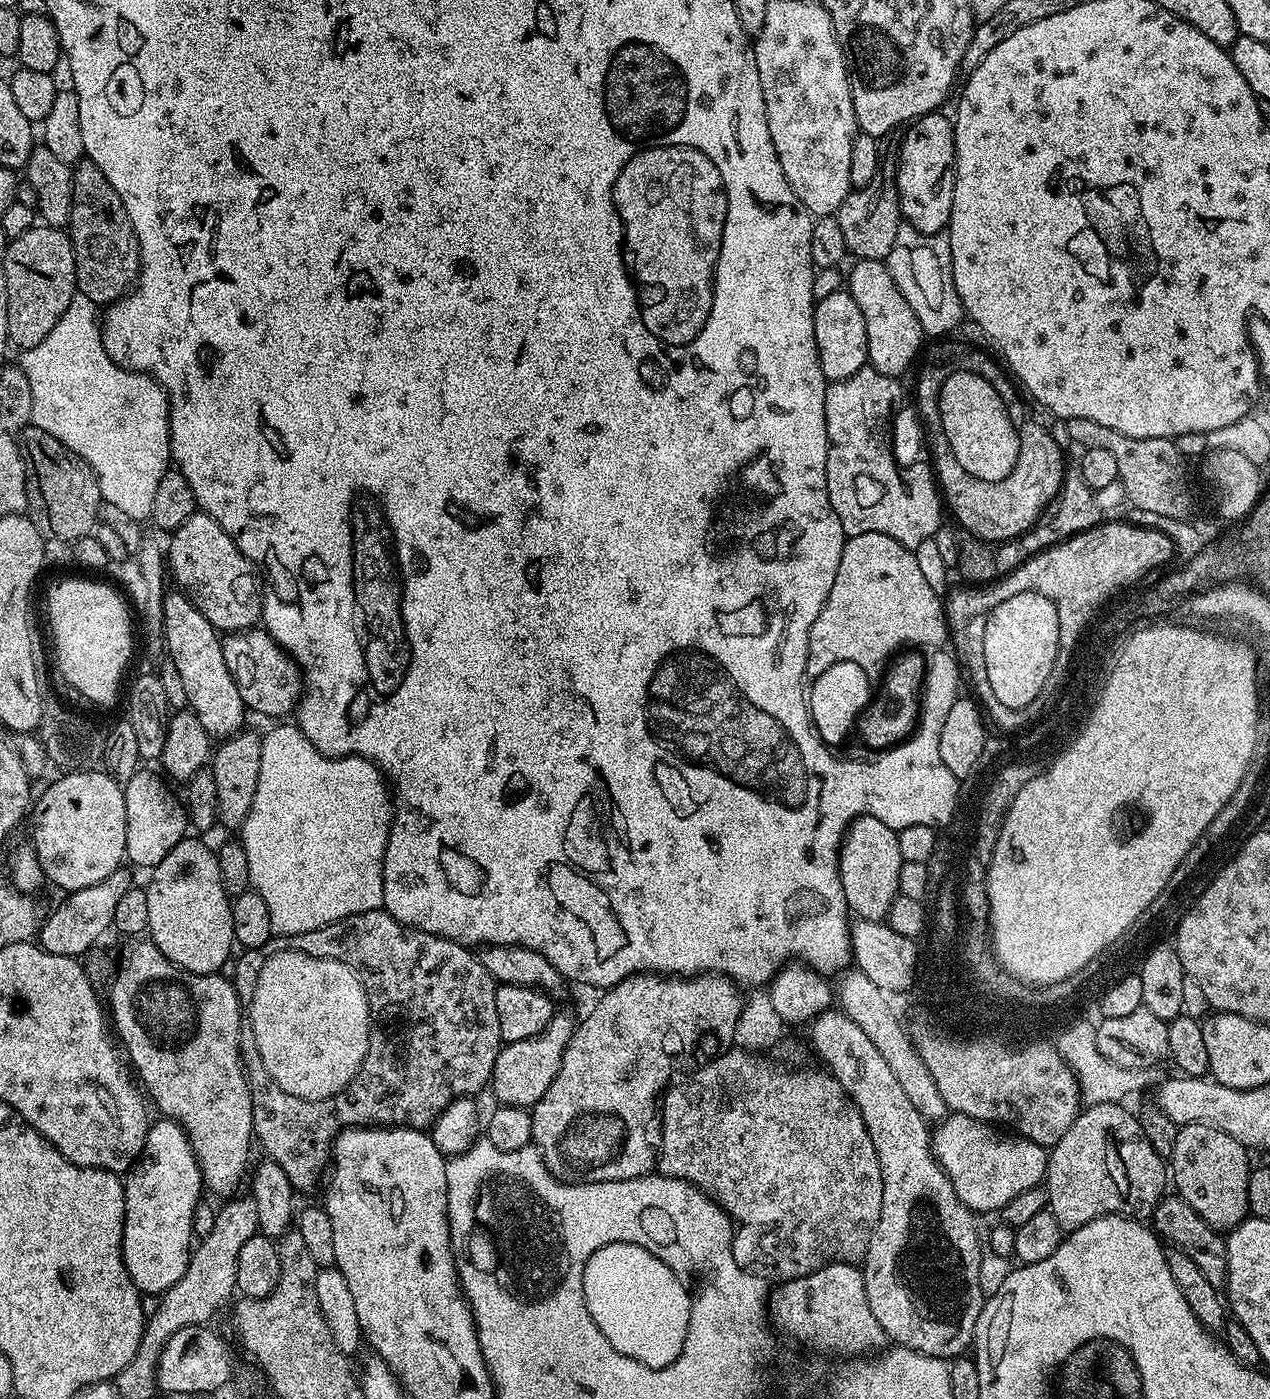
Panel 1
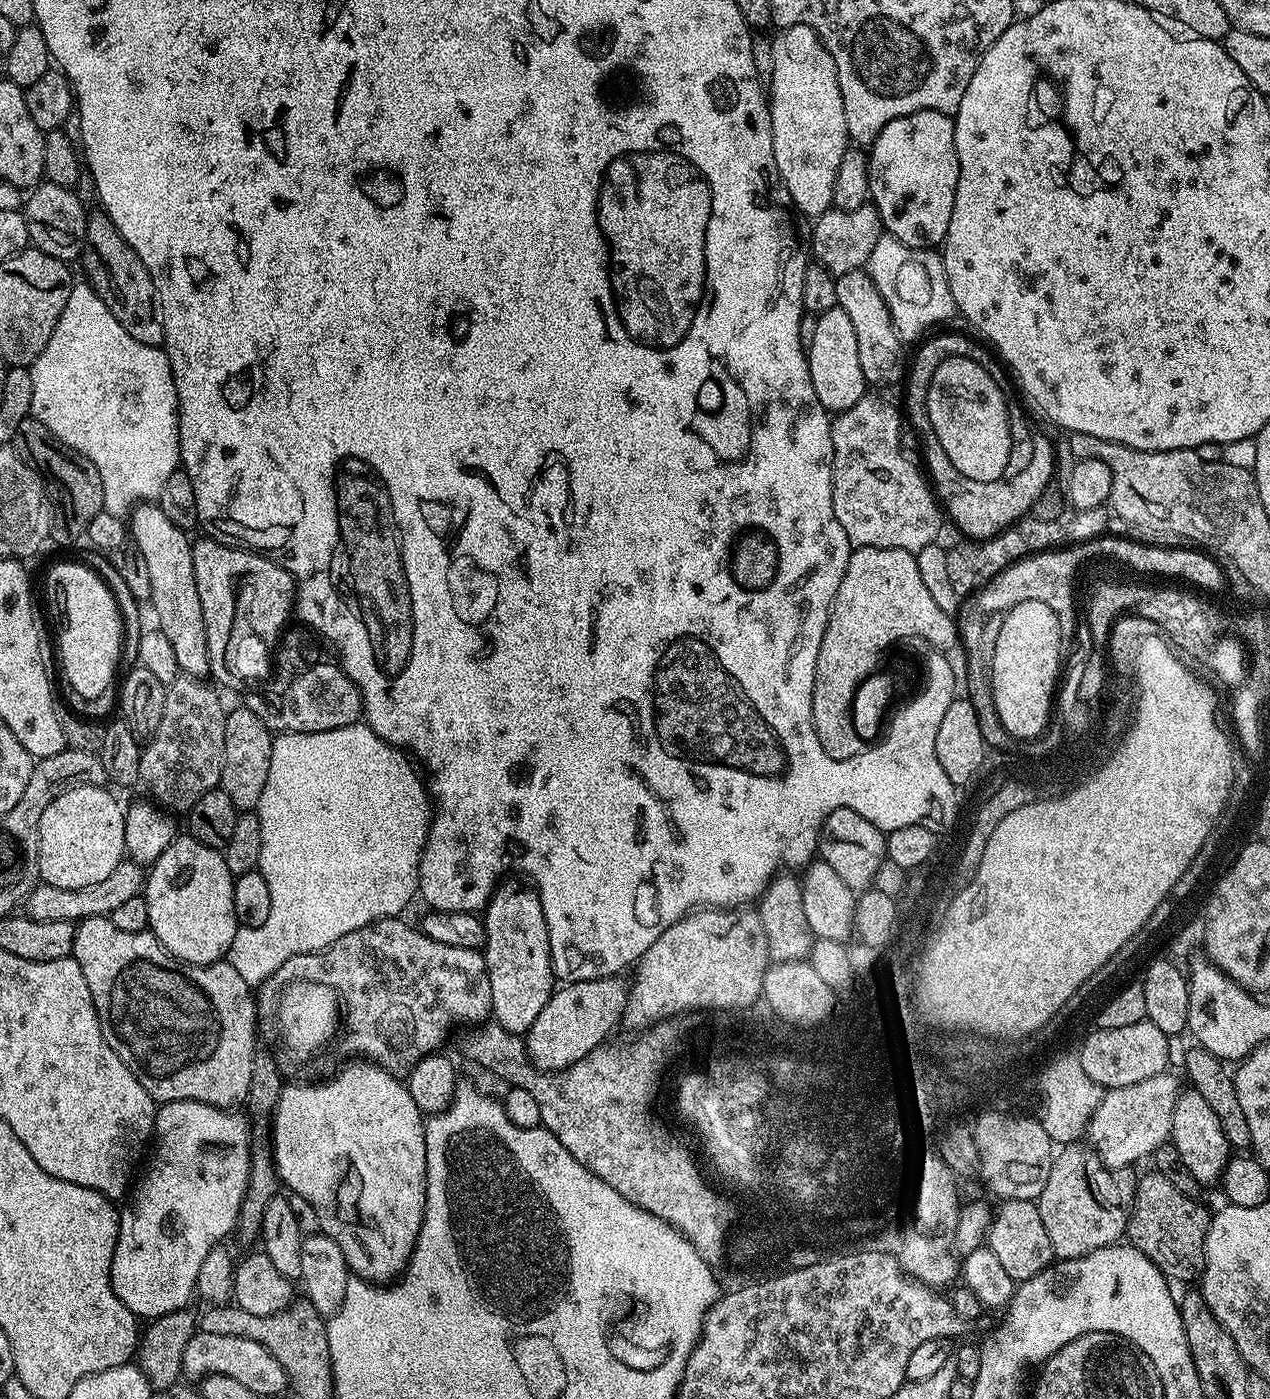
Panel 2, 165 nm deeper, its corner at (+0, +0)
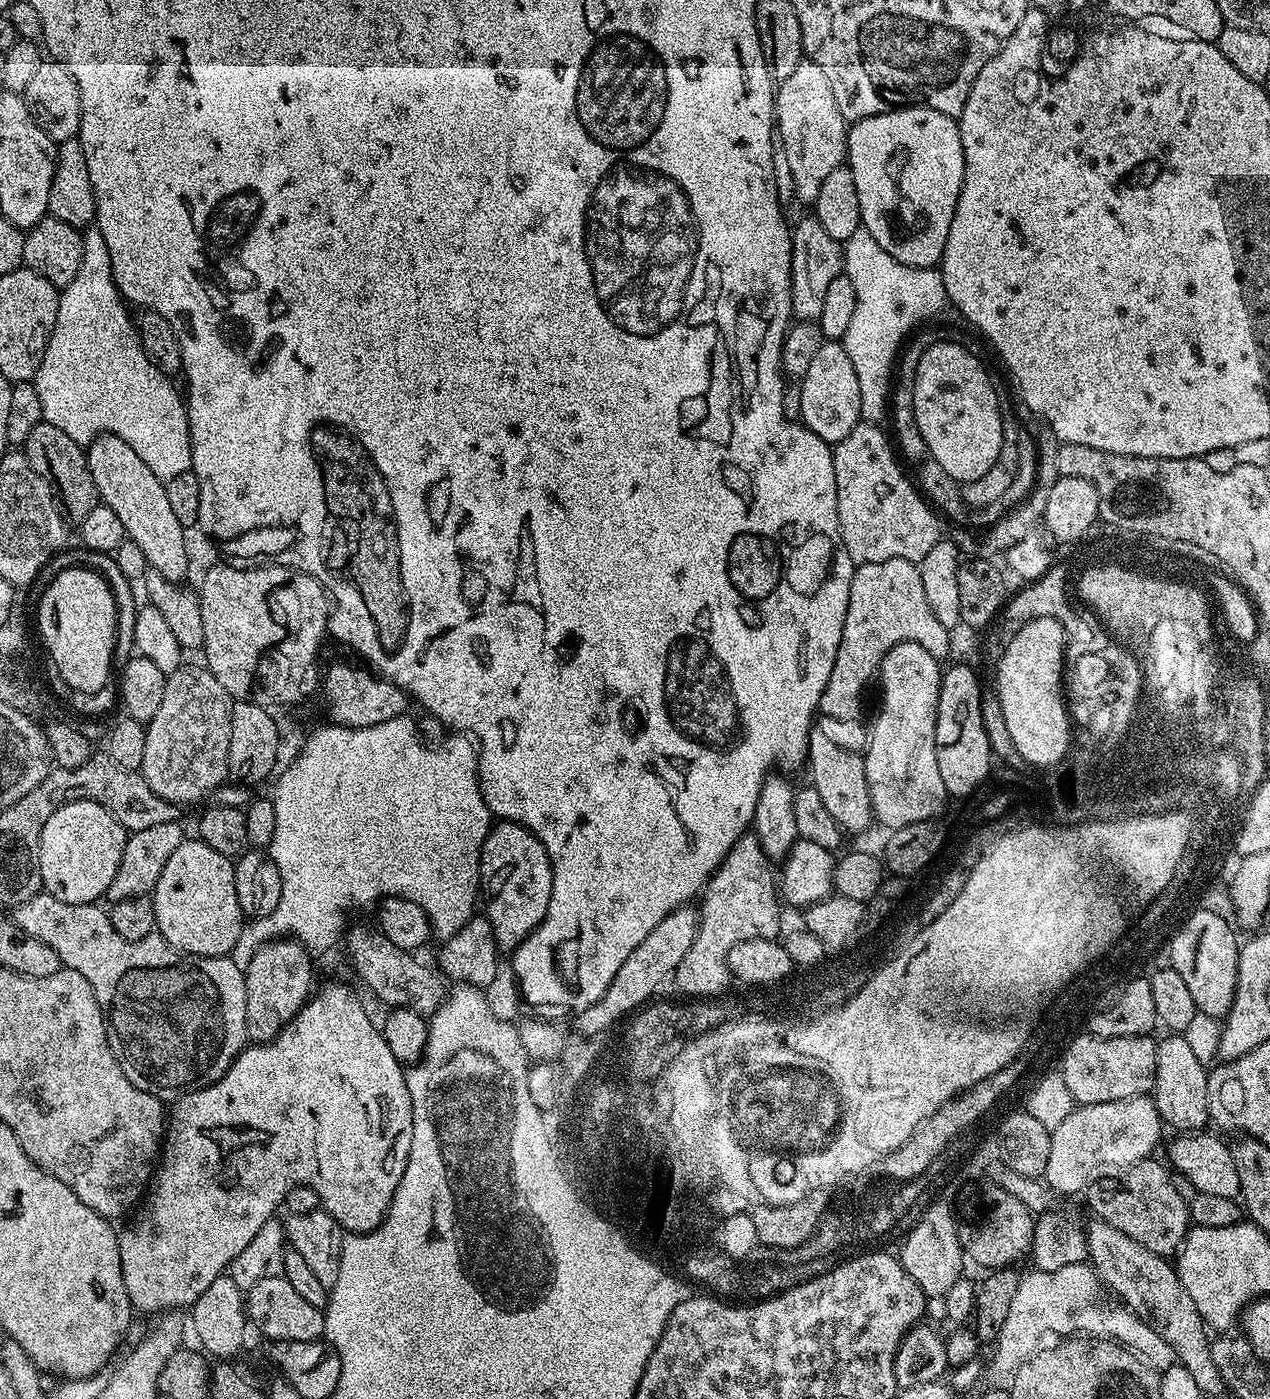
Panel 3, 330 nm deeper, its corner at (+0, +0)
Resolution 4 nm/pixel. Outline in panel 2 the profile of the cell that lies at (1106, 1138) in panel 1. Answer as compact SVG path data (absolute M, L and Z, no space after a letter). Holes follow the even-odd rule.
M1077 1142L1059 1149L1038 1199L1056 1260L1082 1258L1094 1250L1123 1241L1132 1216L1133 1193L1120 1192L1120 1180L1116 1177L1119 1175L1105 1168L1103 1160L1091 1147L1082 1145Z

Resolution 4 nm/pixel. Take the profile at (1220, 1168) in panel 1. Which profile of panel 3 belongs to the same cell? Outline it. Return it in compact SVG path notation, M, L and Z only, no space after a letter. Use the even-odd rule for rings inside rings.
M1168 1034L1165 1035L1165 1040L1162 1039L1157 1043L1156 1046L1156 1087L1154 1089L1154 1099L1156 1101L1156 1109L1160 1115L1161 1121L1165 1125L1168 1124L1173 1128L1173 1133L1176 1134L1195 1134L1201 1130L1207 1129L1209 1127L1210 1121L1208 1119L1208 1074L1209 1069L1202 1062L1198 1062L1198 1057L1193 1054L1190 1050L1190 1046L1186 1043L1186 1038L1182 1034Z

